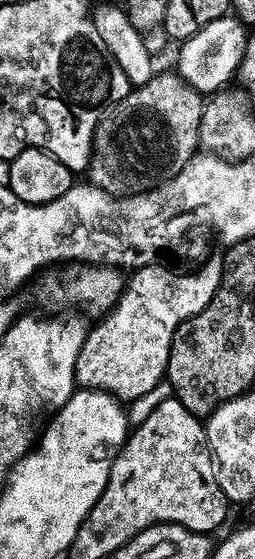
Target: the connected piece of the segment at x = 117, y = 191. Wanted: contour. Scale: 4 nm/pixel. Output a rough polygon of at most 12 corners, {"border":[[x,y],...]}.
{"border":[[156,72],[101,115],[86,180],[144,193],[200,148],[204,94]]}

